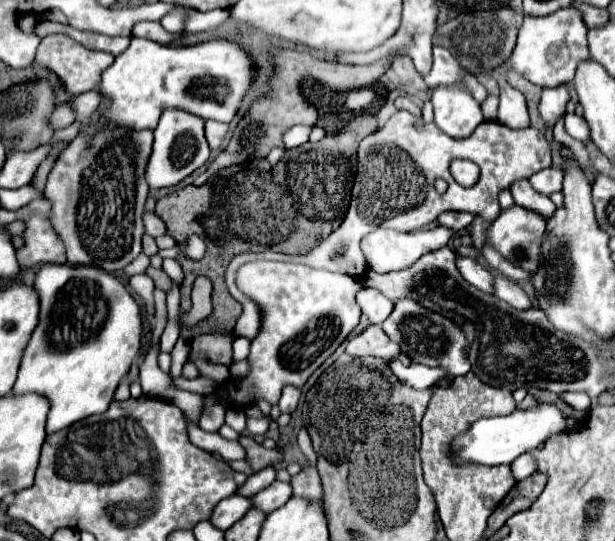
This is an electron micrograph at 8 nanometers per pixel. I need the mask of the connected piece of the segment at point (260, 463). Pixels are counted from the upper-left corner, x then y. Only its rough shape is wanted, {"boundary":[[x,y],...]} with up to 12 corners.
{"boundary":[[250,436],[238,440],[254,472],[276,464],[280,450],[268,450]]}

